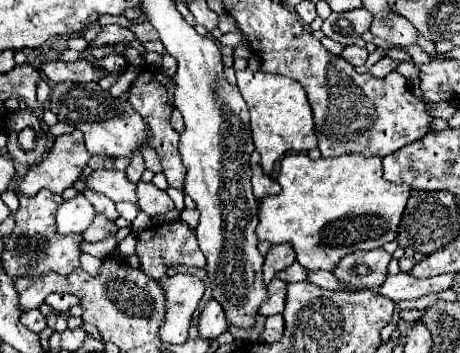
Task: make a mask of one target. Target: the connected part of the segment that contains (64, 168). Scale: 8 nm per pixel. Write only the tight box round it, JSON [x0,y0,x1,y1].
[19,132,91,196]

